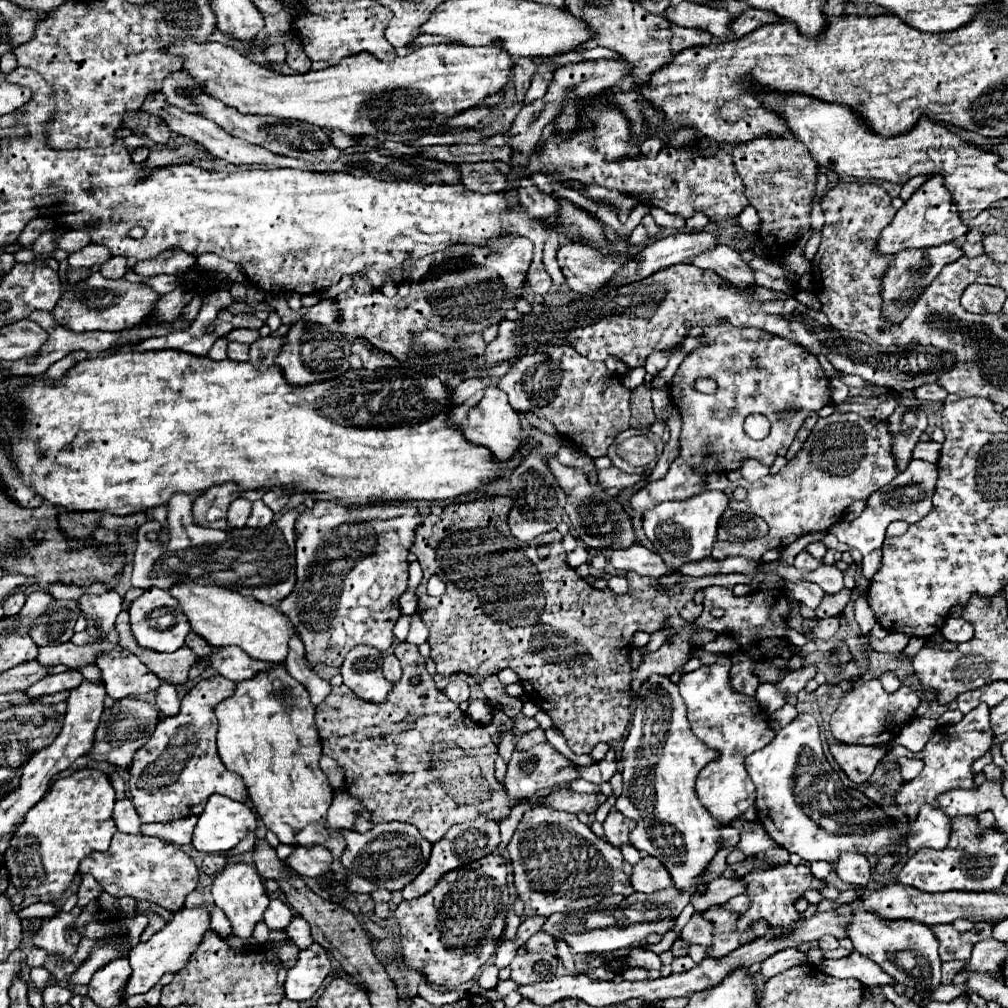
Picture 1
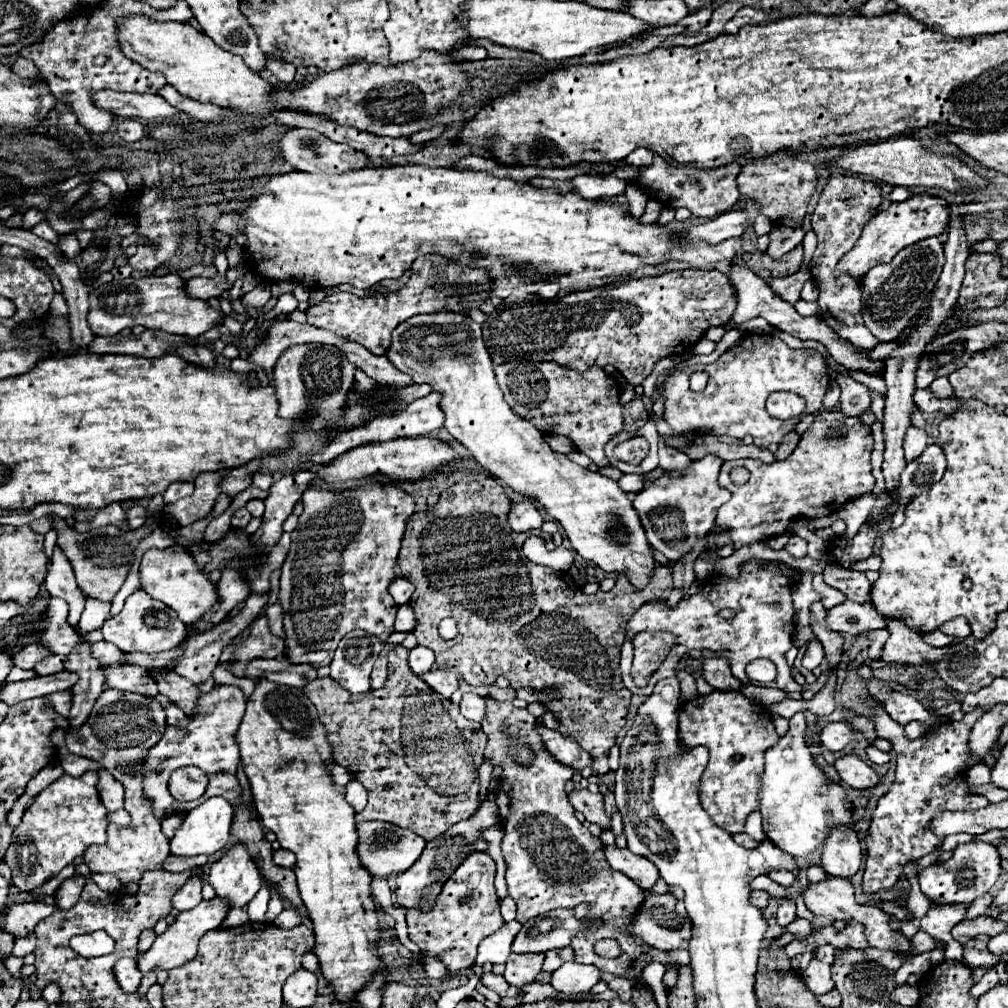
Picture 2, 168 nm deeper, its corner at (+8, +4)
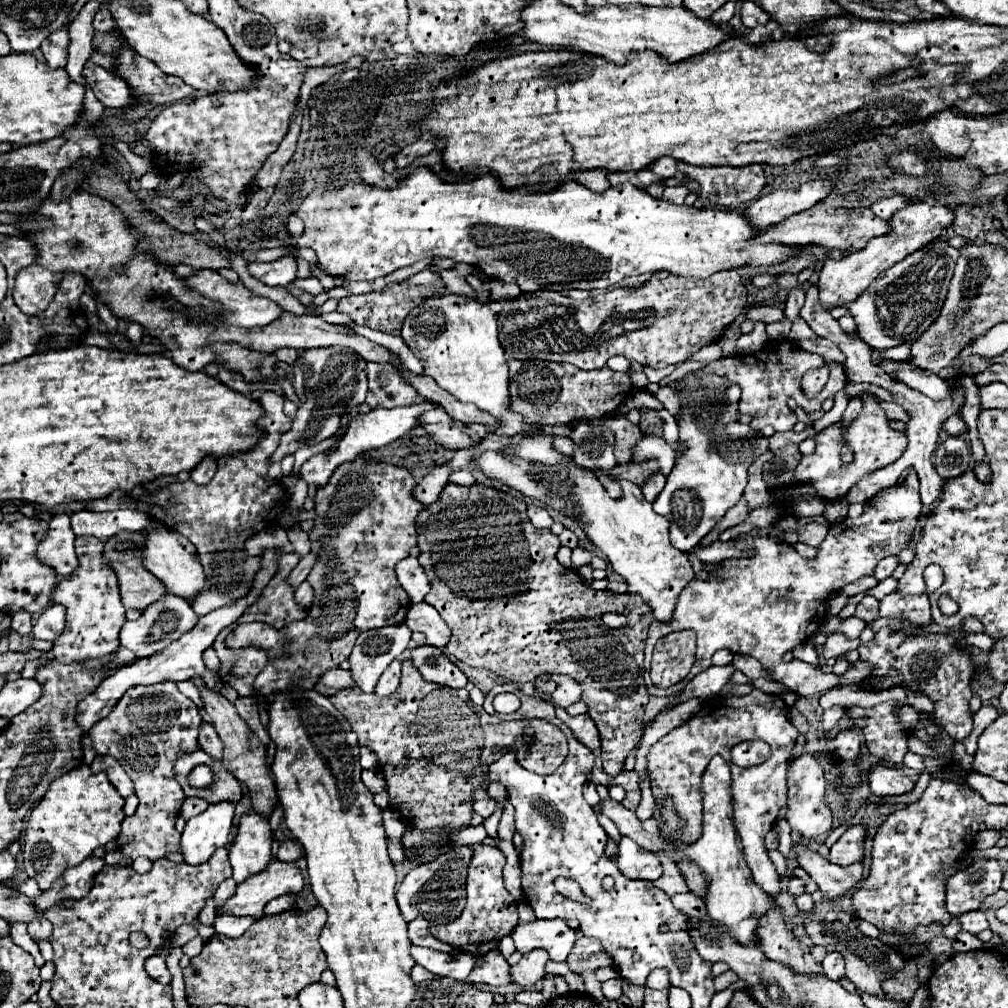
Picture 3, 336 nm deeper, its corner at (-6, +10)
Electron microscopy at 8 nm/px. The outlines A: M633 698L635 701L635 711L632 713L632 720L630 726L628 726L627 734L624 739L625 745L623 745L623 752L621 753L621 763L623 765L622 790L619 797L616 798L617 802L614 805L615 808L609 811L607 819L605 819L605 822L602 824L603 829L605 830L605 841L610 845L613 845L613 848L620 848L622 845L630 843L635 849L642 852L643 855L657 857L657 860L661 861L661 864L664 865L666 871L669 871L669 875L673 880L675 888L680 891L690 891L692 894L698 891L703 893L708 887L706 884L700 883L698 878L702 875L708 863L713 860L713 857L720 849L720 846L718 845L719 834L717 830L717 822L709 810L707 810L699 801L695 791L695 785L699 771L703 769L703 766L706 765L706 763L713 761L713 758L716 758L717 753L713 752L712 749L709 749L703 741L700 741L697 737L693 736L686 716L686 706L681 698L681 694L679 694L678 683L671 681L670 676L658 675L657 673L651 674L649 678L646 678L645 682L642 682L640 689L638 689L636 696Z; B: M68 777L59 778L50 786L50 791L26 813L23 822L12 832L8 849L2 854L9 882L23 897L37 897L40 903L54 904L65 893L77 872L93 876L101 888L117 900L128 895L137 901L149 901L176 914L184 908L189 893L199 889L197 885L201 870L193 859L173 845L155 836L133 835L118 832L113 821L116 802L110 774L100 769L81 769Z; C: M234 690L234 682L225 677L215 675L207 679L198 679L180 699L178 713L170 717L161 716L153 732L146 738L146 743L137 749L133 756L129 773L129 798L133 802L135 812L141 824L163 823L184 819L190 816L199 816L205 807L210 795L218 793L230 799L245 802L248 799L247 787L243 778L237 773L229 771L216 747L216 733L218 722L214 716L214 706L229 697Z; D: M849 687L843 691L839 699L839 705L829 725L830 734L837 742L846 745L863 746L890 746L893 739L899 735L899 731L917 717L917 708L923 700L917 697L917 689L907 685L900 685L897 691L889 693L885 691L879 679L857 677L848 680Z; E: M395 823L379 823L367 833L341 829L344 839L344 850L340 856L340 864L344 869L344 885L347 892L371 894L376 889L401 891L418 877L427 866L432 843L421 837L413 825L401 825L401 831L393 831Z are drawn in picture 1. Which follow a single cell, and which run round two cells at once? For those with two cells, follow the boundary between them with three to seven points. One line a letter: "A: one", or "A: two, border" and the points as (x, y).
A: two, border (615, 808), (636, 822), (636, 825), (629, 834), (630, 842)
B: two, border (117, 832), (110, 838), (107, 848), (101, 851), (93, 850), (79, 864), (79, 871)
C: one
D: one
E: one

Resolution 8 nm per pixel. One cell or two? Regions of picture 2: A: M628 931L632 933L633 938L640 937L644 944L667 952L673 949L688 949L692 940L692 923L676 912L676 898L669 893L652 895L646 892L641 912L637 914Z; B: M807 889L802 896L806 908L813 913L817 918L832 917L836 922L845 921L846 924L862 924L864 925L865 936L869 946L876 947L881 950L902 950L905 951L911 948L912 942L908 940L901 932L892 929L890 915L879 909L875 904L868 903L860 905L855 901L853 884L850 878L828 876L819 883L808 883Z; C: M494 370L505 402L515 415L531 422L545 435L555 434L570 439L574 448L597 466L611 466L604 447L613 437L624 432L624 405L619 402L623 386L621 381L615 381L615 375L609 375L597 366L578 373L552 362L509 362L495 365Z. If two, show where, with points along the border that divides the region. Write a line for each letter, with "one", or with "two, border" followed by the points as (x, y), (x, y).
A: one
B: one
C: one

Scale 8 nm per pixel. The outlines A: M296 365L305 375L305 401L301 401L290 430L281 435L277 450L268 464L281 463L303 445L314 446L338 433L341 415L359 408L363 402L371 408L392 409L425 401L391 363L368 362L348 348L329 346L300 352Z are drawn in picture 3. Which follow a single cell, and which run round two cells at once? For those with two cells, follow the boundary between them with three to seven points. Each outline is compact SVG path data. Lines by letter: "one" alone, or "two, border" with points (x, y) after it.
A: two, border (368, 362), (365, 365), (367, 378), (365, 401)

